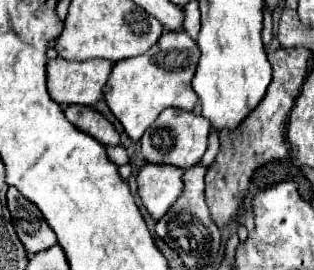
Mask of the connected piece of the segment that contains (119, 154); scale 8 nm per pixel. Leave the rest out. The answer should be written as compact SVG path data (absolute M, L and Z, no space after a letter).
M114 145L114 147L106 147L110 161L114 161L116 165L124 165L128 163L128 151L122 145Z

